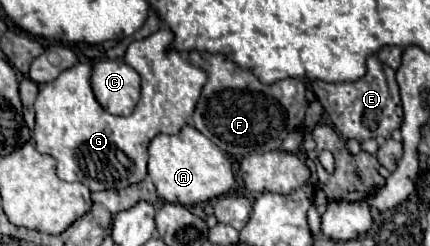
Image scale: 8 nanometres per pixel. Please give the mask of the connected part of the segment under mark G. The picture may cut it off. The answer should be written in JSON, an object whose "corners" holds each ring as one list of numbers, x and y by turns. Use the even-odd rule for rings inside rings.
{"corners":[[160,28,152,36,132,42,126,50,126,64,132,66,142,76,142,94,136,110,130,116,114,116,106,112,94,98,90,88,90,64,74,64,64,70,56,80,40,86,40,94,36,98,36,128,34,128,34,144,42,154,50,154,56,160,58,178,66,182,82,182,90,192,102,192,110,188,126,188,130,184,142,182,146,178,146,162,148,162,148,142,156,134,178,134,192,120,194,106,198,102,200,90,206,82,206,72,184,62,178,52,168,52,168,42,172,42,172,34,168,28]]}

